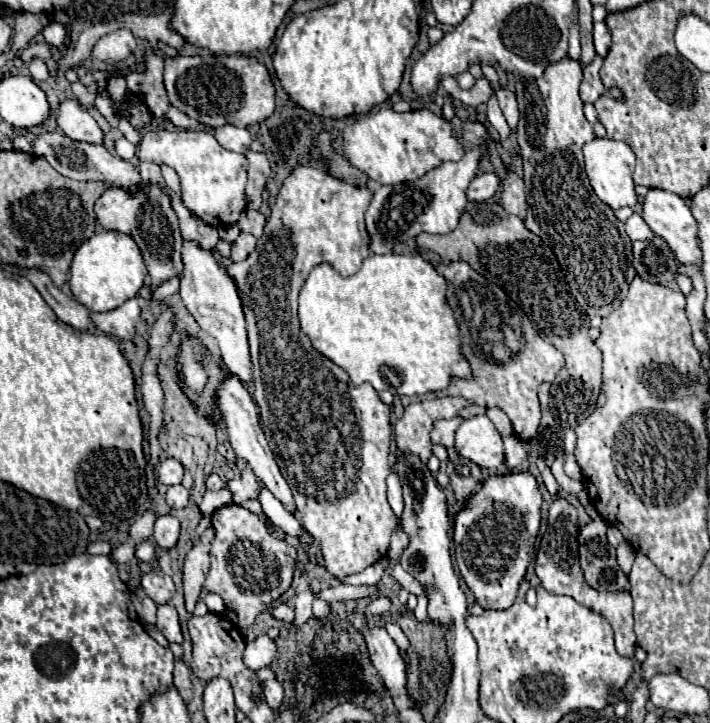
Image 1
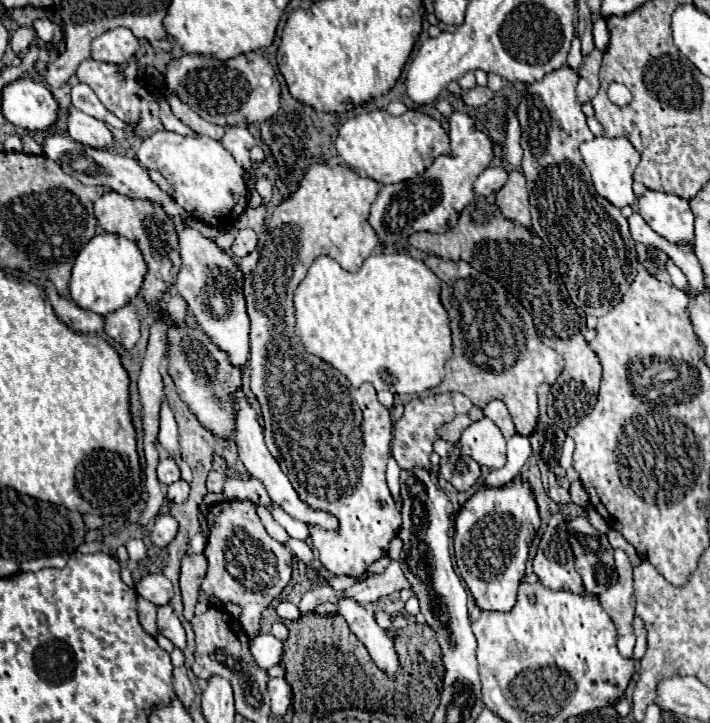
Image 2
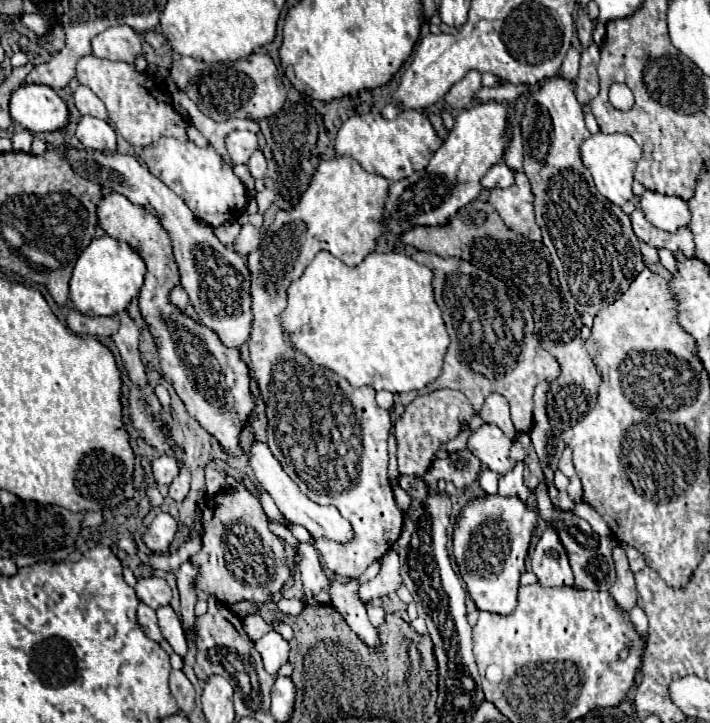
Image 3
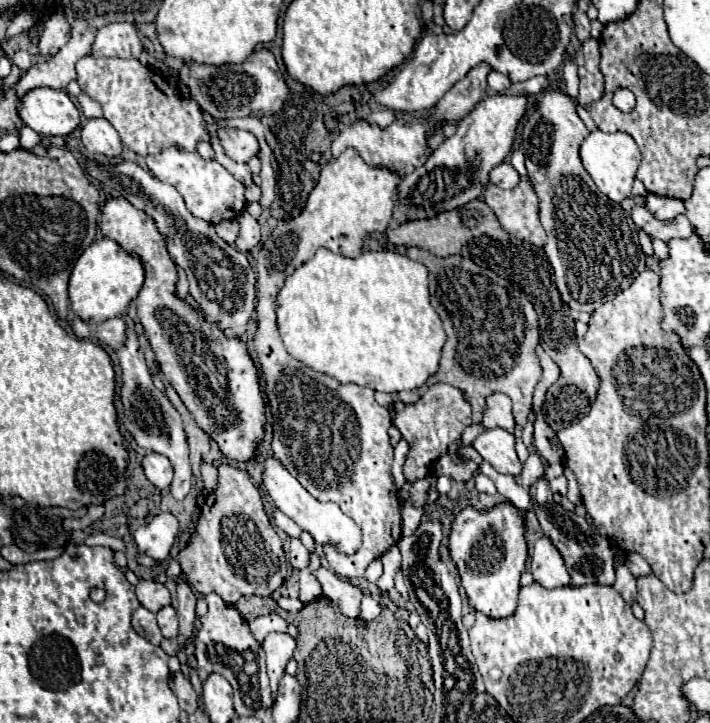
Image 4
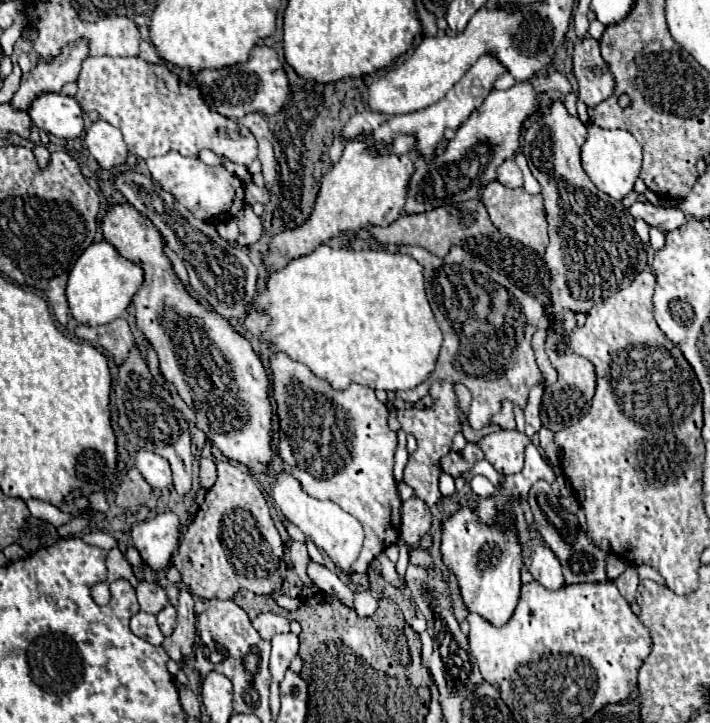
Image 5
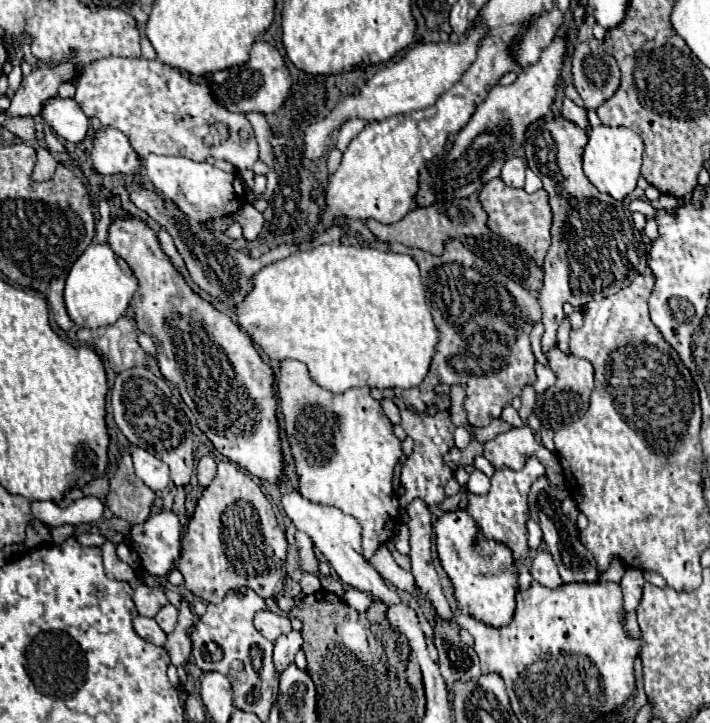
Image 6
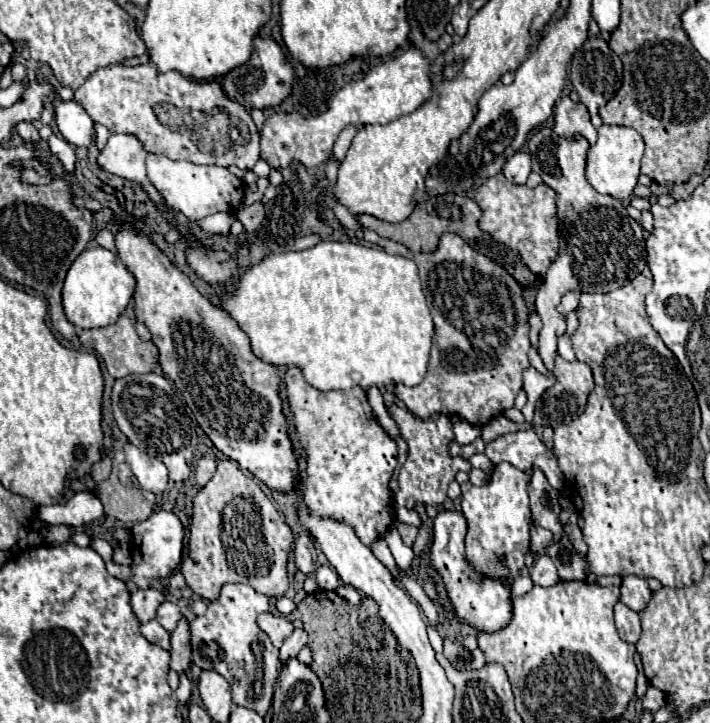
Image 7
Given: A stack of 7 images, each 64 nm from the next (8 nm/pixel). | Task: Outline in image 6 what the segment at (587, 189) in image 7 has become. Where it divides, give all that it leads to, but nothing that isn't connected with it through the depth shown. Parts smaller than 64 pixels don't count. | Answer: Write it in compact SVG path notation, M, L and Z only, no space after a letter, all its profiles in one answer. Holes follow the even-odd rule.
M554 118L538 120L526 130L524 150L530 170L544 182L554 212L552 246L544 260L544 286L540 290L542 308L542 352L556 344L556 328L560 326L562 304L570 302L582 310L588 300L600 300L628 286L638 274L646 272L646 244L634 228L632 212L608 194L600 194L582 172L582 152L588 142L584 130L576 124Z

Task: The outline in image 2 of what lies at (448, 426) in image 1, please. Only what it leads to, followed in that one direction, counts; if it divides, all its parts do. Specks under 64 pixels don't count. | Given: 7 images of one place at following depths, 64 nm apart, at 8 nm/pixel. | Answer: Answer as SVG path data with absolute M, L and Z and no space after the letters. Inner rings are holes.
M466 414L457 415L450 424L442 426L439 432L439 438L448 442L457 442L461 433L472 421Z

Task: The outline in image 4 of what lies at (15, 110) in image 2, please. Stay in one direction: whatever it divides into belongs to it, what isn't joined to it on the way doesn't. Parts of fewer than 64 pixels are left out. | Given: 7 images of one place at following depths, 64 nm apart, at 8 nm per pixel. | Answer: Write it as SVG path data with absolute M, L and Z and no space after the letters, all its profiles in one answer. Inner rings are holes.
M36 88L28 92L20 102L18 102L18 112L20 118L26 126L36 130L42 136L68 136L80 126L80 110L76 104L70 100L70 96L62 90L52 90L52 88Z

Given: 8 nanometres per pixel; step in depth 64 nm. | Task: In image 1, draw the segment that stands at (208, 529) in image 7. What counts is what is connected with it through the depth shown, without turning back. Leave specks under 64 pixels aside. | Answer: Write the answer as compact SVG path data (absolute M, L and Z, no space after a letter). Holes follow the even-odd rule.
M238 504L214 510L212 528L216 536L210 550L212 560L204 588L222 596L226 608L238 614L240 628L250 628L256 616L288 590L296 568L296 548L272 538L260 518Z

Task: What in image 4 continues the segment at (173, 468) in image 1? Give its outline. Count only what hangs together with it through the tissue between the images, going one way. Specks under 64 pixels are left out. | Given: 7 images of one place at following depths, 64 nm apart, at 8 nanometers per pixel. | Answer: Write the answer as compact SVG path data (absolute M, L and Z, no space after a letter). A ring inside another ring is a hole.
M146 454L142 458L142 470L146 474L146 478L158 488L158 490L164 490L170 486L172 482L172 464L168 462L168 458L160 456L160 454Z

